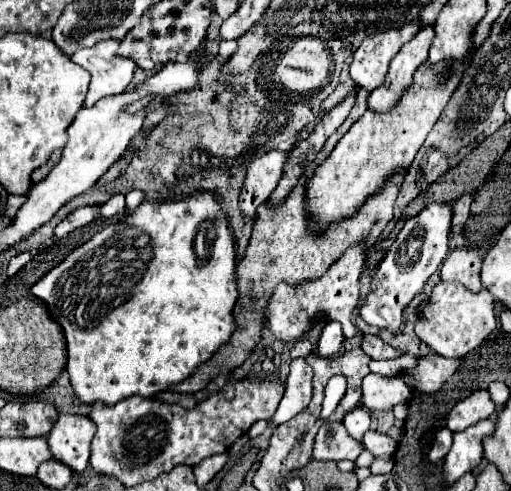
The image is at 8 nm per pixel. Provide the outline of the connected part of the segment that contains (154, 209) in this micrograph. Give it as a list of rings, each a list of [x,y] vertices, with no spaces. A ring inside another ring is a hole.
[[[196,192],[178,202],[158,202],[158,200],[142,202],[132,214],[122,218],[118,224],[106,226],[86,244],[78,246],[64,262],[60,262],[56,268],[52,268],[44,278],[40,278],[32,286],[32,294],[48,306],[52,318],[58,320],[60,328],[64,330],[66,346],[68,346],[66,370],[70,374],[70,382],[72,382],[76,396],[84,404],[94,404],[100,400],[104,404],[114,406],[118,400],[124,400],[126,396],[148,398],[152,394],[158,394],[158,392],[170,388],[174,382],[182,382],[182,378],[188,378],[196,370],[196,366],[206,362],[206,358],[210,358],[210,354],[214,354],[214,350],[218,350],[218,346],[222,342],[226,342],[226,338],[230,338],[230,330],[234,330],[232,308],[238,298],[238,290],[234,286],[234,274],[236,274],[234,236],[228,228],[226,214],[222,212],[222,208],[212,192]]]

